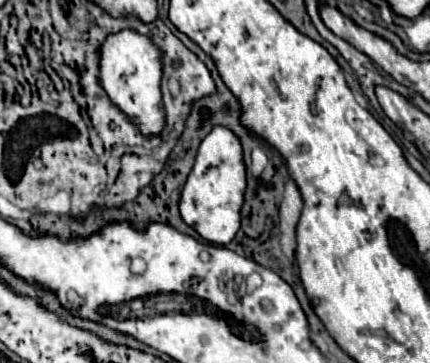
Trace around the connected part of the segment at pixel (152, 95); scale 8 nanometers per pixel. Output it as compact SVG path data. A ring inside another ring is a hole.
M121 29L107 35L99 47L99 79L111 103L137 125L143 137L155 137L163 133L167 125L161 91L163 51L149 35L133 29Z

